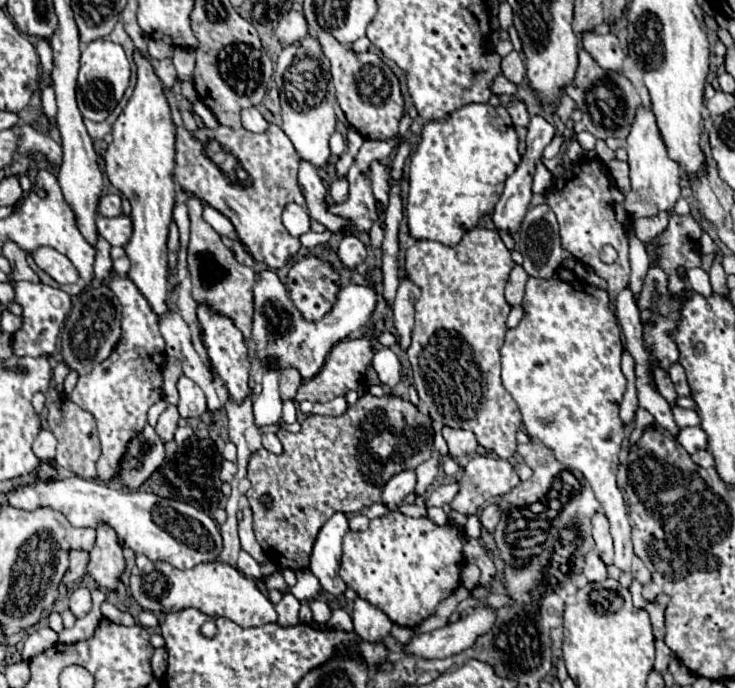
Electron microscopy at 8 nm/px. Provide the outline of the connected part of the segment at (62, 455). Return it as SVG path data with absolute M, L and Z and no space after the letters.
M56 399L48 405L48 425L54 437L58 439L58 451L56 451L56 463L68 471L72 471L78 477L84 479L96 479L96 461L100 457L100 439L96 431L96 421L90 413L76 407L72 401Z

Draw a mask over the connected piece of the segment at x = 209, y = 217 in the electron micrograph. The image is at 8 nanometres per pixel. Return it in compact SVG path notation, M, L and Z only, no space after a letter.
M202 201L202 217L212 225L212 229L216 233L220 233L220 235L224 235L224 237L228 237L232 241L240 241L240 237L238 237L234 225L230 223L230 219L226 215L222 215L218 209L206 205L204 201Z

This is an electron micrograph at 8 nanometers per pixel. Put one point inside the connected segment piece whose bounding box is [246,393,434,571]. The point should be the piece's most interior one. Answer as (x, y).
(342, 462)

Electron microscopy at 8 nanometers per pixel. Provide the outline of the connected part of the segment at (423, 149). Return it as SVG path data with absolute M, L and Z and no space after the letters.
M470 103L448 115L446 121L430 121L422 127L420 143L410 157L410 193L406 205L408 231L414 239L458 245L462 235L498 203L504 181L520 163L518 135L508 111L498 105Z

